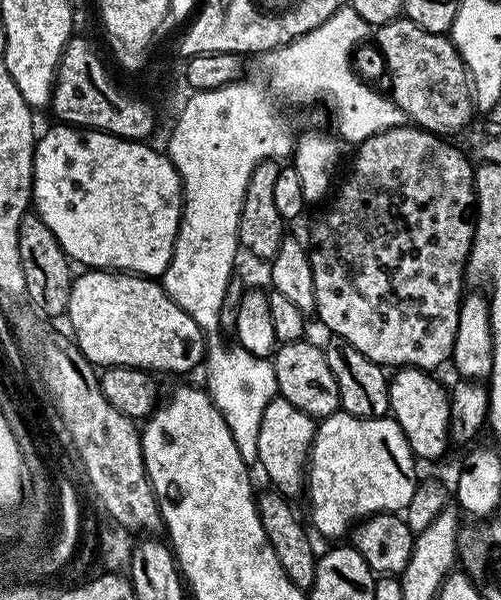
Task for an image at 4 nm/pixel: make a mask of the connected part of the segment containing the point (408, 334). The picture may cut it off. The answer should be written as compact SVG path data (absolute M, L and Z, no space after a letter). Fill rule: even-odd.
M406 126L383 130L373 137L356 145L357 157L353 160L353 169L349 172L349 181L340 186L335 200L323 211L314 222L311 230L313 242L309 248L311 274L314 279L317 295L316 315L329 316L330 333L351 342L359 354L367 354L371 362L388 366L390 369L420 368L422 370L437 370L440 364L448 365L455 346L455 330L459 326L459 310L463 299L463 289L466 287L469 255L473 245L473 230L475 227L475 209L477 207L477 185L475 183L475 168L469 160L448 139L435 132L426 132L424 128Z

